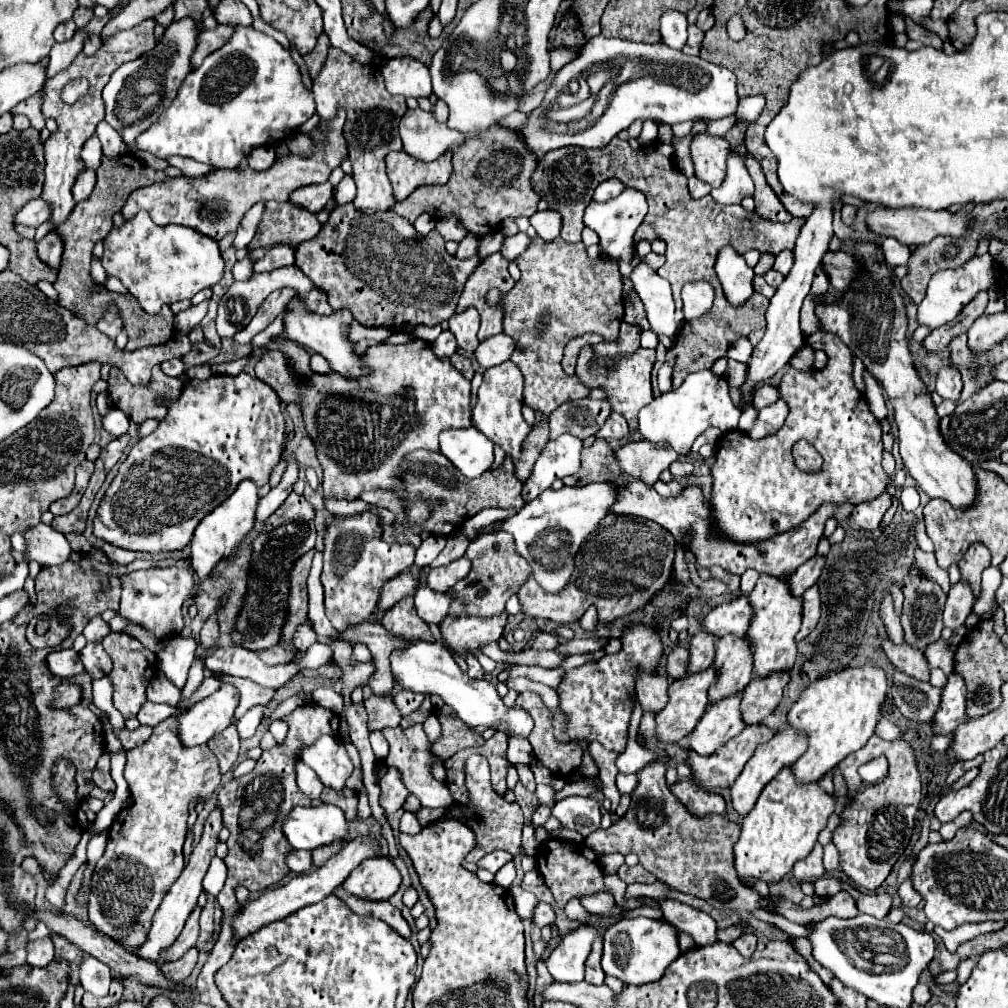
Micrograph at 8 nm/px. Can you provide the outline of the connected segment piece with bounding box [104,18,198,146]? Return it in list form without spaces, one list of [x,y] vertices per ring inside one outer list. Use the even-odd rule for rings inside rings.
[[[182,18],[172,22],[164,38],[138,60],[122,64],[104,86],[104,102],[106,102],[106,122],[122,136],[126,146],[132,146],[136,136],[150,128],[158,116],[170,106],[170,100],[176,96],[180,84],[184,82],[190,68],[190,56],[196,48],[196,24],[192,18]],[[172,96],[172,98],[164,98]]]

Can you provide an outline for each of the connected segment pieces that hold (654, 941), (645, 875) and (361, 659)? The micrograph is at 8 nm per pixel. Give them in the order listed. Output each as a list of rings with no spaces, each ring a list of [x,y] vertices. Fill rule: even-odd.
[[[642,916],[618,920],[604,932],[602,942],[604,942],[602,970],[610,976],[620,978],[624,984],[634,984],[634,986],[660,980],[668,964],[680,956],[678,930],[674,930],[666,922]]]
[[[624,864],[624,866],[620,866],[620,870],[618,870],[618,876],[626,882],[626,884],[632,884],[632,882],[644,882],[644,884],[652,884],[652,882],[656,882],[656,878],[648,872],[648,870],[644,870],[640,864],[636,864],[636,866],[628,866],[628,864]]]
[[[356,643],[352,648],[352,660],[358,662],[358,664],[364,664],[364,662],[370,662],[370,652],[366,645],[362,643]]]

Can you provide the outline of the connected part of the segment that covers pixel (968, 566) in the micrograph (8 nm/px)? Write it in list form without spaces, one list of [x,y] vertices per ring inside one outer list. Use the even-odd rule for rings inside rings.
[[[972,544],[964,558],[958,562],[958,568],[960,568],[960,580],[962,582],[968,582],[968,586],[974,590],[974,598],[980,596],[980,574],[984,568],[990,566],[990,552],[986,546],[982,544]]]

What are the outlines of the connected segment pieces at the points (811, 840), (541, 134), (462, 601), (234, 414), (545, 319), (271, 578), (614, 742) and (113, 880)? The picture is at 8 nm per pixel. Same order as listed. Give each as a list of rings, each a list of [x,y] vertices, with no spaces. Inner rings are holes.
[[[784,768],[766,784],[758,802],[742,822],[742,834],[734,844],[734,868],[744,886],[752,886],[760,878],[768,884],[780,882],[792,866],[806,858],[814,848],[820,830],[834,812],[834,798],[828,796],[818,782],[798,784],[790,768]]]
[[[594,36],[590,38],[580,54],[568,62],[566,66],[562,66],[556,74],[554,80],[550,84],[550,88],[544,94],[544,102],[540,108],[532,110],[528,114],[528,120],[524,126],[518,128],[518,134],[522,134],[522,140],[530,146],[530,152],[536,156],[542,156],[550,150],[556,148],[564,148],[564,146],[582,146],[582,148],[604,148],[618,132],[626,130],[634,120],[654,120],[654,122],[666,122],[666,124],[676,124],[676,122],[684,122],[684,120],[718,120],[724,116],[732,116],[736,114],[736,106],[738,106],[738,94],[736,94],[736,78],[730,70],[710,64],[706,60],[702,60],[700,56],[688,56],[682,50],[672,50],[668,46],[664,46],[662,42],[658,44],[646,44],[646,42],[630,42],[630,40],[622,40],[622,38],[604,38],[604,36]],[[614,58],[628,58],[628,60],[640,60],[640,62],[662,62],[666,64],[666,80],[660,82],[658,78],[654,78],[650,72],[644,74],[642,78],[636,78],[632,82],[620,84],[616,86],[616,92],[612,94],[612,100],[606,108],[606,112],[600,116],[600,120],[578,134],[554,134],[546,130],[546,108],[552,106],[552,102],[556,100],[556,96],[560,94],[560,90],[564,88],[564,84],[568,84],[572,78],[576,78],[578,74],[582,74],[582,68],[588,68],[596,62],[604,62],[604,60],[614,60]]]
[[[506,532],[480,536],[476,542],[470,542],[466,550],[468,560],[472,562],[470,574],[454,586],[454,600],[450,606],[450,616],[458,614],[472,614],[472,616],[498,616],[508,598],[520,590],[520,586],[530,576],[530,564],[516,554],[514,550],[514,538]]]
[[[246,372],[238,376],[212,374],[208,380],[188,380],[182,394],[168,406],[168,416],[150,436],[140,440],[120,464],[120,472],[106,490],[100,502],[102,508],[98,508],[98,516],[94,518],[94,536],[134,552],[184,550],[200,520],[230,498],[242,480],[252,480],[258,488],[268,482],[270,470],[282,458],[282,442],[284,416],[280,412],[280,398],[262,380]],[[154,500],[164,504],[154,506]]]
[[[534,236],[530,240],[528,248],[522,252],[522,256],[514,258],[514,262],[518,264],[518,268],[522,272],[520,282],[516,282],[516,286],[506,296],[500,296],[496,290],[490,290],[488,300],[492,304],[500,302],[500,306],[504,308],[504,334],[512,336],[514,342],[516,342],[516,350],[514,350],[510,360],[524,374],[524,404],[528,404],[534,412],[542,414],[542,424],[532,426],[532,430],[526,436],[526,442],[522,446],[522,458],[514,464],[514,476],[520,482],[526,482],[540,450],[550,440],[550,430],[548,430],[546,418],[562,402],[568,402],[568,400],[574,400],[574,398],[586,398],[590,394],[590,390],[578,378],[572,378],[572,376],[564,374],[562,364],[560,364],[562,354],[564,354],[564,346],[572,338],[582,336],[586,332],[600,334],[604,338],[604,342],[616,340],[620,320],[624,318],[624,300],[622,300],[622,282],[620,282],[618,264],[616,262],[604,262],[600,258],[590,260],[582,242],[568,244],[562,238],[556,238],[554,242],[544,242],[540,236]]]
[[[292,492],[286,502],[266,520],[266,526],[252,542],[248,592],[244,596],[244,606],[238,612],[236,626],[230,634],[236,646],[242,646],[246,650],[264,650],[276,646],[282,640],[282,626],[286,624],[288,614],[290,570],[300,556],[314,548],[314,542],[314,508],[304,496]]]
[[[632,626],[624,632],[622,652],[614,656],[604,656],[594,662],[586,662],[580,668],[568,670],[560,686],[556,688],[560,696],[560,712],[554,714],[554,734],[562,742],[570,740],[598,740],[604,748],[614,752],[624,752],[626,730],[632,714],[634,678],[638,670],[656,672],[656,664],[662,654],[660,636],[646,626]]]
[[[172,716],[158,724],[146,744],[128,752],[124,778],[134,796],[134,806],[124,808],[110,826],[104,856],[90,880],[90,922],[130,952],[146,940],[154,912],[182,874],[188,804],[194,798],[208,800],[220,784],[216,756],[206,744],[184,748],[176,734],[176,720],[178,716]]]

